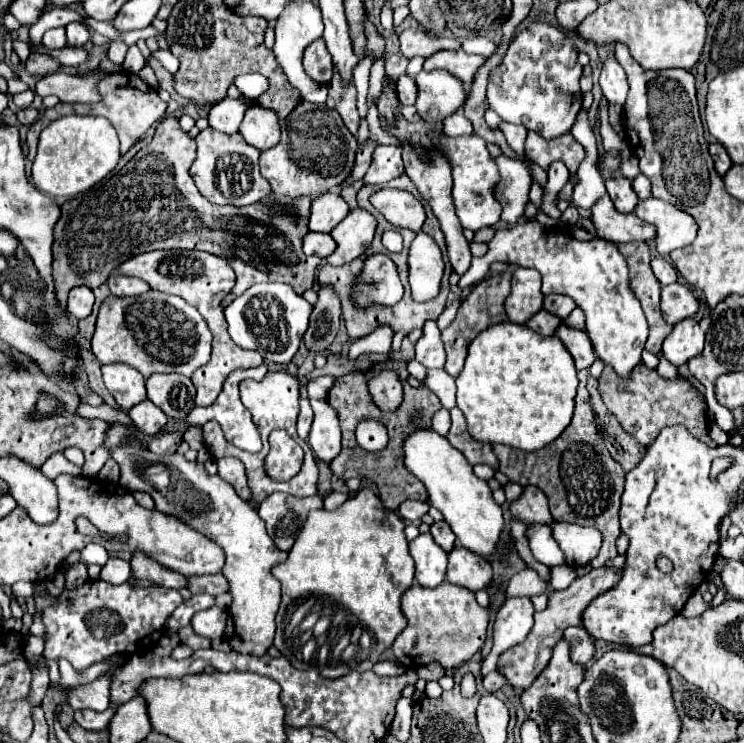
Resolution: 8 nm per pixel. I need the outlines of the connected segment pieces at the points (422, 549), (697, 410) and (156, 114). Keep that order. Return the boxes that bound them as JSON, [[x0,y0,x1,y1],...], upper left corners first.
[[410,533,446,587],[598,363,712,447],[28,71,166,161]]

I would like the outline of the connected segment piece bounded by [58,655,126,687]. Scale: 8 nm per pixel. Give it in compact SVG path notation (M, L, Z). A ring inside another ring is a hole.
M110 655L110 657L106 657L104 661L94 663L94 665L86 667L86 669L82 669L82 671L74 669L66 659L60 659L58 665L60 665L62 683L64 683L64 685L70 685L70 687L74 687L74 685L76 685L76 687L78 687L78 685L88 685L88 683L94 681L94 677L98 677L102 671L108 671L114 661L126 663L126 657L124 657L124 655Z

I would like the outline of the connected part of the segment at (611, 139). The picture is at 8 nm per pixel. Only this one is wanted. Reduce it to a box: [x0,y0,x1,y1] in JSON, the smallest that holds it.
[598,98,628,151]

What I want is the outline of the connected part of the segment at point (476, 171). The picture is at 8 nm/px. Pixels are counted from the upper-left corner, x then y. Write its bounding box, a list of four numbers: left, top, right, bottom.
[428,133,500,231]

